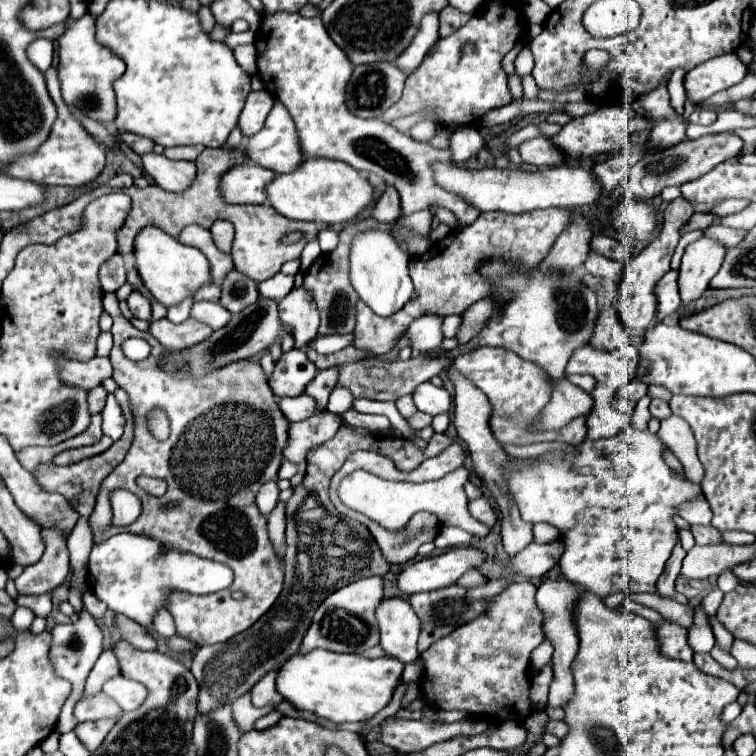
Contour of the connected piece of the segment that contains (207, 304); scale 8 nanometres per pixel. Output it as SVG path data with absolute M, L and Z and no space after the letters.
M195 301L191 307L191 317L195 321L201 321L205 325L209 325L211 329L221 329L223 325L227 325L231 313L227 309L223 309L219 303L213 301Z

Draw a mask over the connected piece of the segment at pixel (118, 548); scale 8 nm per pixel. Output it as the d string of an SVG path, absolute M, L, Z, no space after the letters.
M113 535L101 543L95 543L89 555L89 583L99 601L105 601L109 609L121 613L143 627L149 627L159 607L165 607L169 591L187 591L195 595L207 595L229 589L233 583L233 571L227 565L205 561L189 553L165 549L161 543L141 535Z

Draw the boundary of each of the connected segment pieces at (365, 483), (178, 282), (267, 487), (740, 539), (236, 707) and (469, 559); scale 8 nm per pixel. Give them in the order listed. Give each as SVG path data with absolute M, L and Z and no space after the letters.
M459 467L459 469L451 471L449 475L445 475L439 481L419 483L419 485L415 485L415 483L399 483L399 481L385 481L385 479L373 477L371 473L355 471L355 473L347 475L341 481L339 497L353 511L359 511L359 513L367 515L369 519L377 521L379 525L383 525L385 529L391 529L391 531L403 529L403 525L417 511L429 511L429 513L437 515L443 525L461 527L461 529L465 529L465 531L469 531L469 533L473 533L477 537L485 537L489 533L489 527L471 517L471 513L467 511L467 501L469 499L461 497L461 493L463 493L461 485L465 485L467 479L469 479L469 471L465 467Z
M143 227L135 237L135 259L137 259L137 271L143 279L149 293L163 303L165 307L179 303L181 299L193 295L201 285L209 283L209 261L207 257L197 251L195 247L179 243L175 237L167 235L165 231L157 227Z
M267 481L259 493L257 493L257 507L261 509L261 513L271 513L273 507L277 505L277 495L279 495L279 489L277 489L277 481Z
M723 531L721 533L721 539L725 543L735 543L735 545L747 545L747 543L753 543L755 537L749 535L749 533L741 533L741 531Z
M247 693L245 697L239 697L239 699L231 705L231 709L233 709L233 721L237 721L235 725L241 727L241 729L239 729L241 733L247 733L247 731L253 729L253 723L255 723L259 717L267 715L269 711L273 711L273 705L269 705L269 707L265 707L265 709L255 709L255 707L251 705L249 693Z
M457 547L437 557L425 557L407 565L397 577L397 589L403 595L433 591L453 585L467 569L475 569L485 553L473 547Z

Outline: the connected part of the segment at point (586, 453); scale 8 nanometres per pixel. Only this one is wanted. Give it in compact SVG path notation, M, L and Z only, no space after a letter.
M625 427L619 435L615 437L609 437L609 439L601 439L601 441L583 441L581 445L575 447L575 453L573 455L565 455L565 453L547 453L543 457L537 457L535 461L527 463L523 469L519 469L517 473L509 473L507 481L509 481L509 489L515 497L515 503L521 511L521 517L525 521L531 521L531 523L551 523L555 525L559 531L561 531L561 539L565 543L565 553L559 561L559 567L561 567L561 573L565 579L593 591L593 593L599 593L599 597L605 597L613 591L621 591L621 589L627 589L627 593L657 593L657 579L659 575L663 573L663 567L665 567L665 561L669 559L671 555L671 549L673 545L677 543L679 535L677 535L677 527L673 525L671 517L675 515L675 505L677 503L683 503L683 501L689 501L689 499L695 499L701 495L701 487L699 485L691 485L685 477L677 477L667 465L665 461L661 459L661 451L663 451L663 443L657 439L657 435L649 433L649 431L635 431L631 427Z

